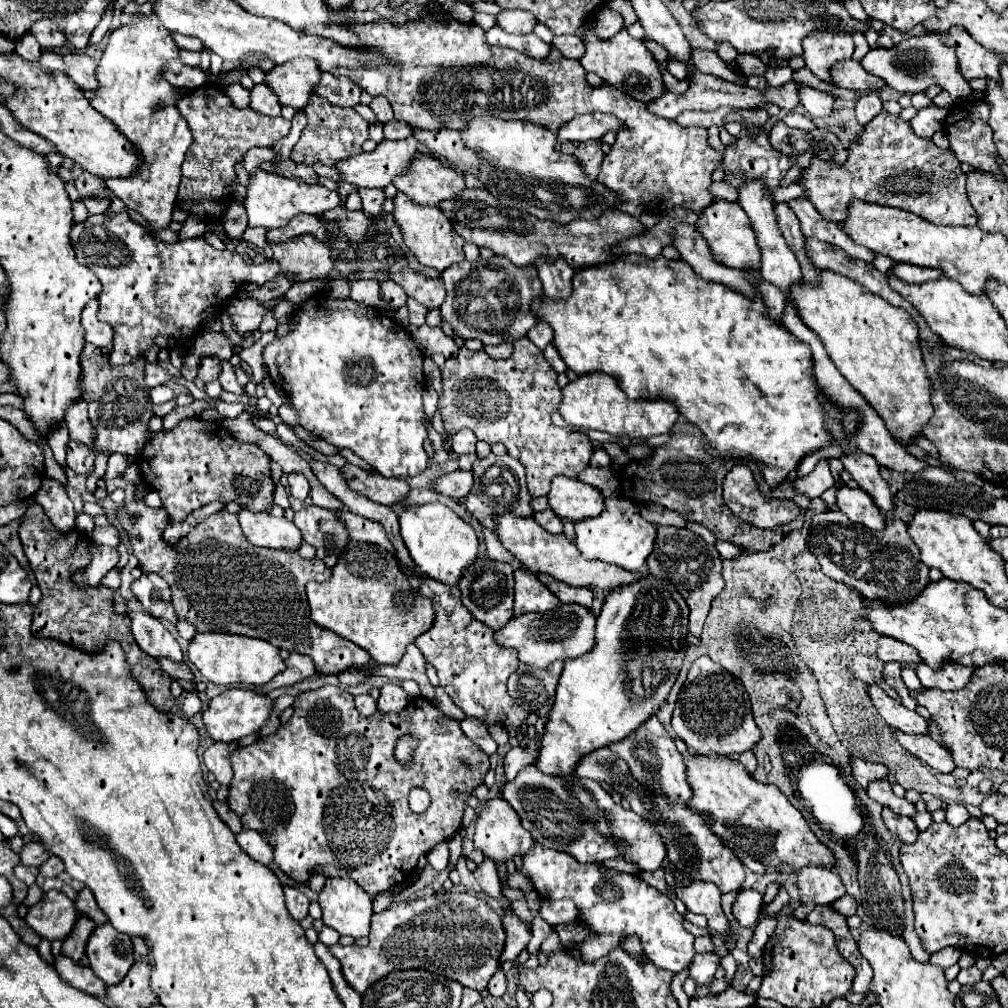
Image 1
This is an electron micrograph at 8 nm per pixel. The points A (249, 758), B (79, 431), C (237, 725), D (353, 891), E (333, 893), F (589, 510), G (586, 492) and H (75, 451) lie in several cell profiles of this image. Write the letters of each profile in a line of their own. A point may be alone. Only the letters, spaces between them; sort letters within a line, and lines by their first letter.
A
B
C
D E
F G
H

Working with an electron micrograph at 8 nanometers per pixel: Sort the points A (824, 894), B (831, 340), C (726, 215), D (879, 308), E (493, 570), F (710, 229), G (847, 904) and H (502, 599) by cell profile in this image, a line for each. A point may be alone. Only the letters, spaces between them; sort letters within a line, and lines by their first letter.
A
B D
C F
E H
G

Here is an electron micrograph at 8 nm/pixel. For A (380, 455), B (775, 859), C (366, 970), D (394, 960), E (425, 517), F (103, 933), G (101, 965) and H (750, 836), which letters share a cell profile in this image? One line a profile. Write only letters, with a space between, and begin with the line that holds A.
A
B H
C D
E
F G

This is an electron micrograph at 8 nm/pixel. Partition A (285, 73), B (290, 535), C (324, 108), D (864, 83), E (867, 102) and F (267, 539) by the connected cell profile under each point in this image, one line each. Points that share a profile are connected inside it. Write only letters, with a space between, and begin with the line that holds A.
A
B F
C
D
E

